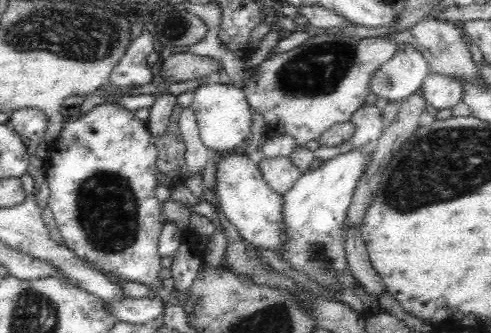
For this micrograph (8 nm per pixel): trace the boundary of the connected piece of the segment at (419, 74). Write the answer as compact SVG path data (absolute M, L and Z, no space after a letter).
M410 43L396 47L395 54L372 76L372 92L390 101L405 101L419 93L423 81L430 73L424 55Z

